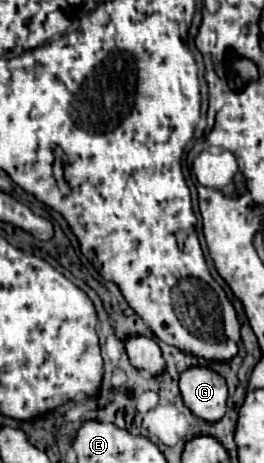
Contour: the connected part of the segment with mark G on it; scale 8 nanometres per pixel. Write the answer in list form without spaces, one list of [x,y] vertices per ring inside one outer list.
[[[192,368],[180,376],[186,408],[204,422],[218,422],[226,414],[226,382],[210,368]]]

